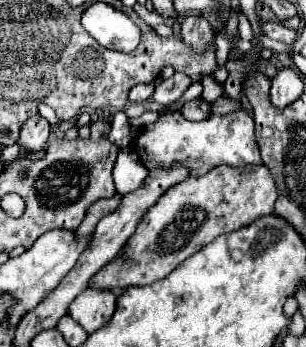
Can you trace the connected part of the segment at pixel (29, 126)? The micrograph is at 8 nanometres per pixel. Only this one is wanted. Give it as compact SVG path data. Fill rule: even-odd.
M35 115L23 123L21 137L17 143L21 147L27 147L29 151L39 151L47 143L49 133L51 133L51 123L47 119L43 119L41 115Z

